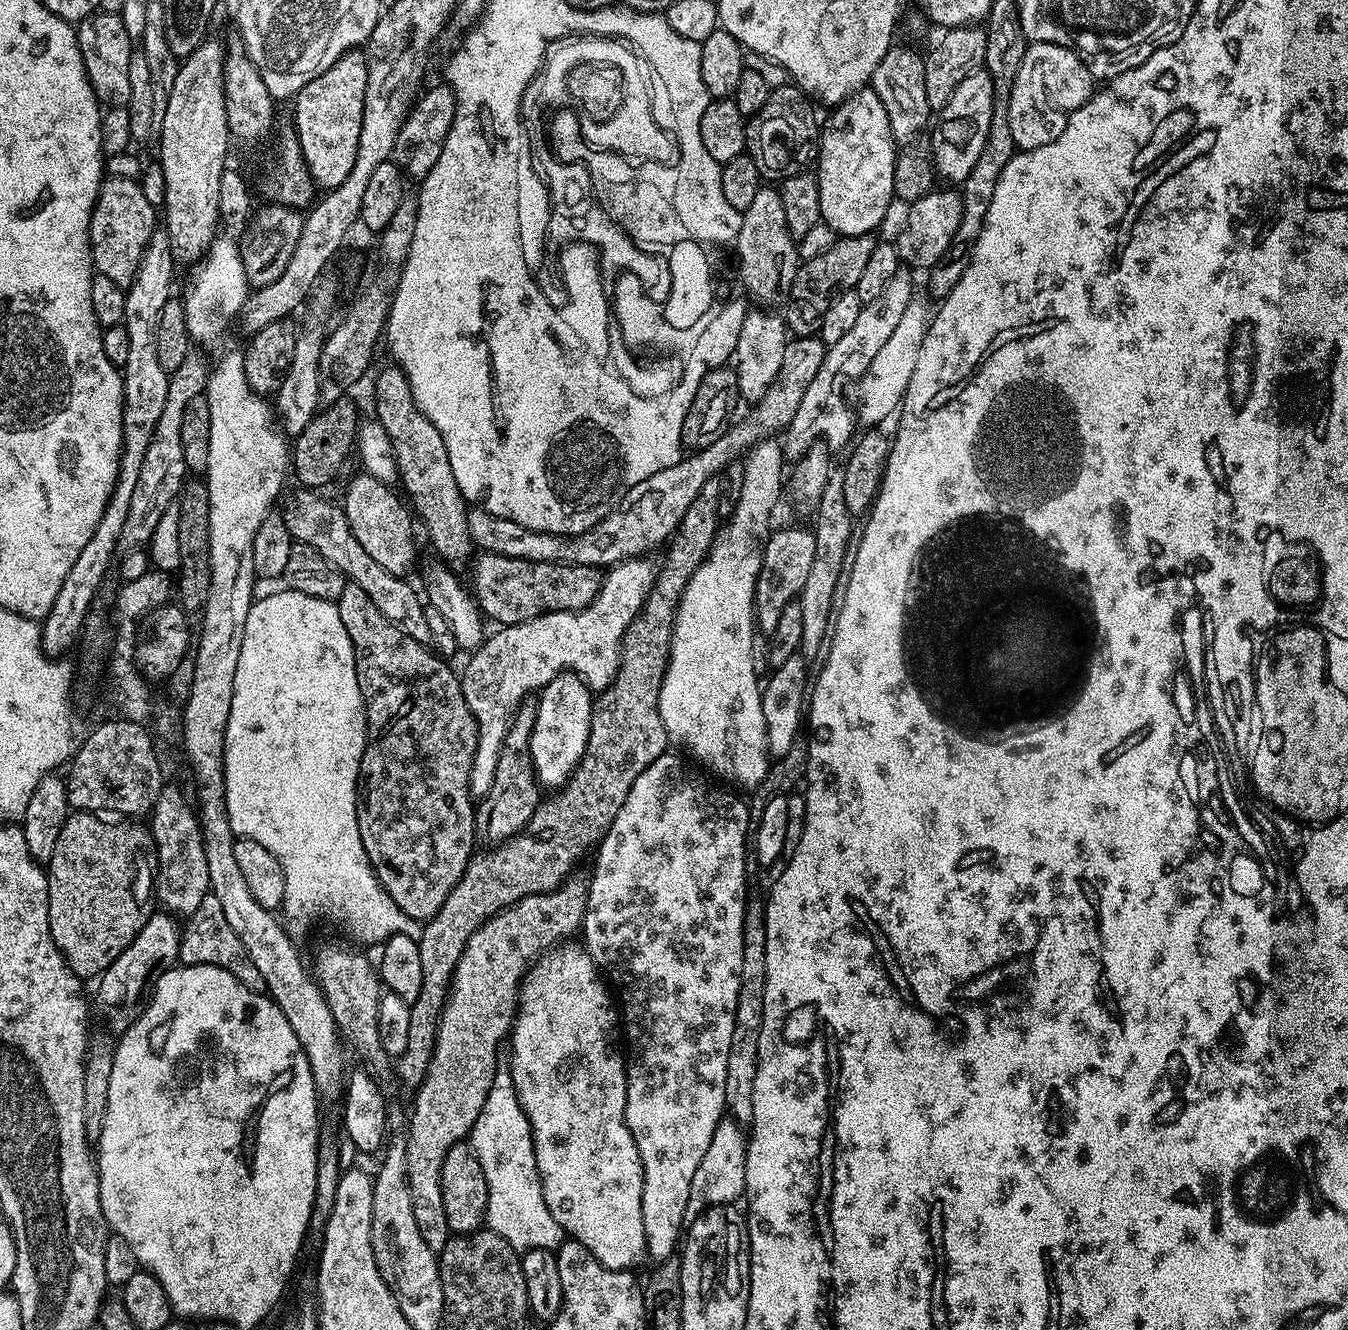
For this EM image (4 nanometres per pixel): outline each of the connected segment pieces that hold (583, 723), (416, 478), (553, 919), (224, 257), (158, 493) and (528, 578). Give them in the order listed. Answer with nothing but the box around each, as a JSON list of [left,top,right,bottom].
[[528,672,594,790],[374,366,474,566],[404,874,588,1254],[182,234,250,338],[119,354,209,551],[470,552,602,626]]

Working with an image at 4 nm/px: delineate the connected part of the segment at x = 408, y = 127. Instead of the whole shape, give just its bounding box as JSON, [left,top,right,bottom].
[391,82,456,181]

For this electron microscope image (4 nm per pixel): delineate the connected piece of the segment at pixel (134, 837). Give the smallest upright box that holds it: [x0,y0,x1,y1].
[46,811,154,978]

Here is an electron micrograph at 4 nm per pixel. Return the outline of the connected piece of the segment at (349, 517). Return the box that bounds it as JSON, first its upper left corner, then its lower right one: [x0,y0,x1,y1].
[342,474,416,574]

